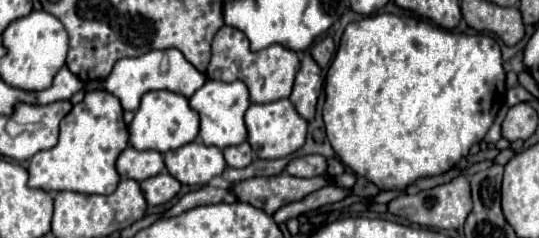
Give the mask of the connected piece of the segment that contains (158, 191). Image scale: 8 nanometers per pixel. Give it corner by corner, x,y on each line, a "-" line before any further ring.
166,170
160,172
158,176
146,178
140,182
140,188
144,192
144,198
148,206
160,206
170,202
178,192
180,192
180,182
172,178

